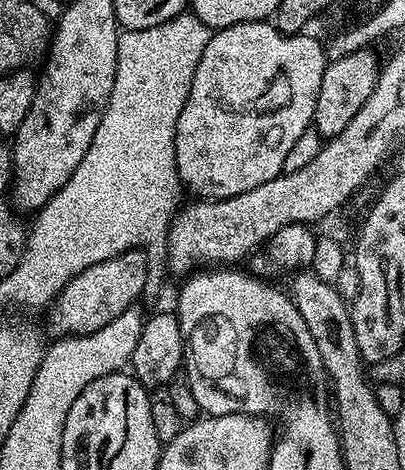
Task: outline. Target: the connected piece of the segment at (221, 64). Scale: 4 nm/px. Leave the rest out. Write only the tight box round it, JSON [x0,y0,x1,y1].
[175,20,329,201]

